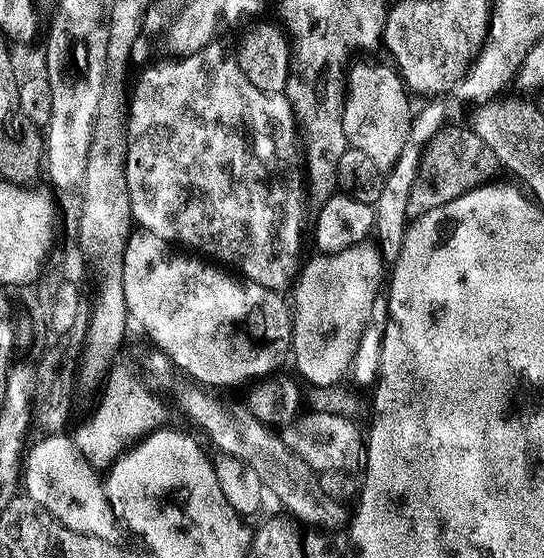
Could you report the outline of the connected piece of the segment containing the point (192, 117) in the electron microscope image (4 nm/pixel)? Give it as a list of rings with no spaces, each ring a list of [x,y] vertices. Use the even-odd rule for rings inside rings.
[[[218,45],[202,46],[190,54],[167,57],[167,62],[158,62],[155,66],[147,65],[145,67],[147,70],[139,76],[138,83],[135,86],[133,83],[132,93],[128,98],[128,117],[125,122],[126,182],[131,200],[131,216],[141,229],[160,236],[165,242],[189,248],[237,272],[247,282],[255,282],[269,290],[282,292],[285,291],[286,285],[287,289],[295,281],[296,271],[300,266],[298,245],[302,242],[302,229],[305,226],[307,229],[308,226],[308,218],[306,222],[308,187],[304,173],[304,151],[300,141],[299,122],[294,118],[292,104],[286,99],[285,93],[269,94],[256,88],[256,85],[244,76],[235,55]]]

